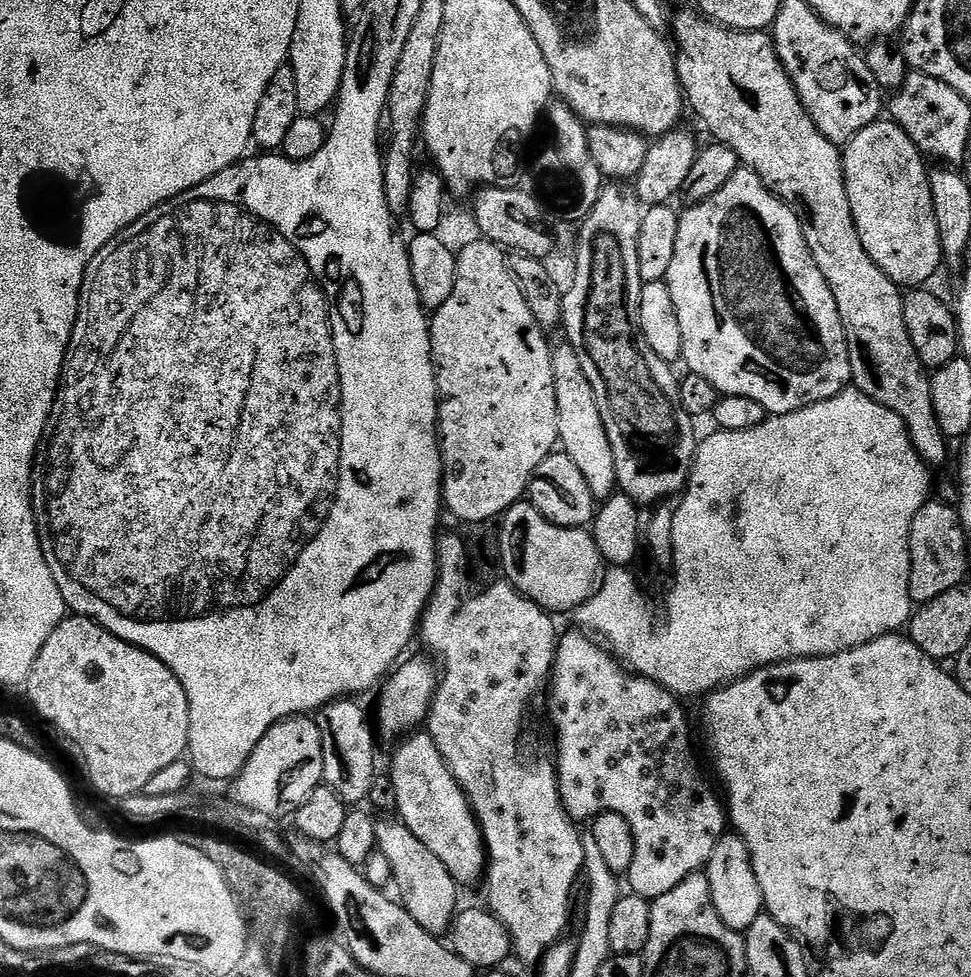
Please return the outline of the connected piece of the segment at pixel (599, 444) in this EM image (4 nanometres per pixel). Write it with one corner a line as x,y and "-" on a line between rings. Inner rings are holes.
567,339
551,345
552,365
554,366
554,394
558,402
558,441
564,455
578,466
582,478
586,478
586,486
590,486
592,496
603,502
617,491
616,467
614,466
614,450
610,450
610,438
606,434
606,426
602,422
602,410
598,410
598,398
594,398
594,386
590,386
590,378
586,378
586,370
582,370
582,362
578,362
578,354
574,354

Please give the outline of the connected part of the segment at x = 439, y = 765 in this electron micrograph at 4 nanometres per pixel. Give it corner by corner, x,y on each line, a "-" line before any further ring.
417,730
397,744
400,745
392,756
390,775
397,794
395,811
398,819
407,826
410,834
414,834
414,838
418,838
418,842
422,842
422,846
430,846
430,851
442,861
446,870
450,870
457,885
479,885
486,871
484,836
472,813
468,795
454,778
427,730

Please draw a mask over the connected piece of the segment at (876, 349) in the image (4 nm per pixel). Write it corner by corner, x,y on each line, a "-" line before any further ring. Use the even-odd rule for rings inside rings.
684,12
674,20
676,77
680,80
687,107
692,107
700,115
701,122
716,135
713,137
719,143
738,154
743,167
758,174
758,178
762,178
768,189
779,200
789,204
800,217
806,246
810,246
814,262
818,262
818,270
822,270
826,282
832,288
834,302
838,302
838,314
842,318
844,335
848,338
855,387
865,392
874,402
894,410
894,414
902,418
910,434
910,442
925,464
935,466
946,463
950,444
942,434
938,418
934,414
932,377
929,369
918,358
914,342
910,342
901,285
894,283
871,260
862,246
862,238
858,238
858,230
854,226
850,210
850,198
846,194
841,149
829,142
818,130
818,126
814,126
767,31
735,32
733,28
725,28
715,20
693,12

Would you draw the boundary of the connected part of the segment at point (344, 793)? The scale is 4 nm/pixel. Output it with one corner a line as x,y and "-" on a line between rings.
350,698
333,700
319,709
315,717
322,734
323,783
349,806
358,806
367,801
378,773
374,738
366,716
356,702

